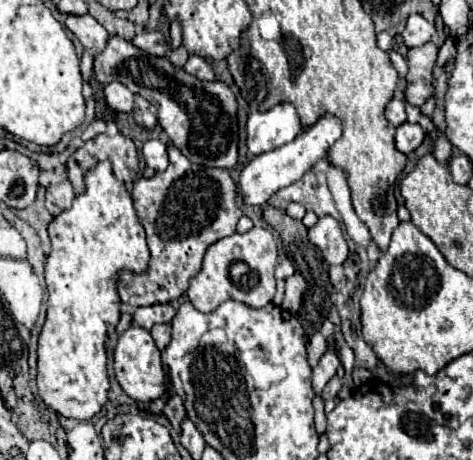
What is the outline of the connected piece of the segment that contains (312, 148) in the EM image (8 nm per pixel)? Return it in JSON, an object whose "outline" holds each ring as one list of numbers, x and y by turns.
{"outline":[[322,114,312,126,300,132,298,138,288,142,286,146,280,146,276,150,264,152,256,156,240,174,240,188,242,188,242,198,246,204,252,206,266,206,272,194,282,190,284,186,290,186,298,182,318,160,326,158,330,146,342,136,342,124,340,118,334,114]]}

